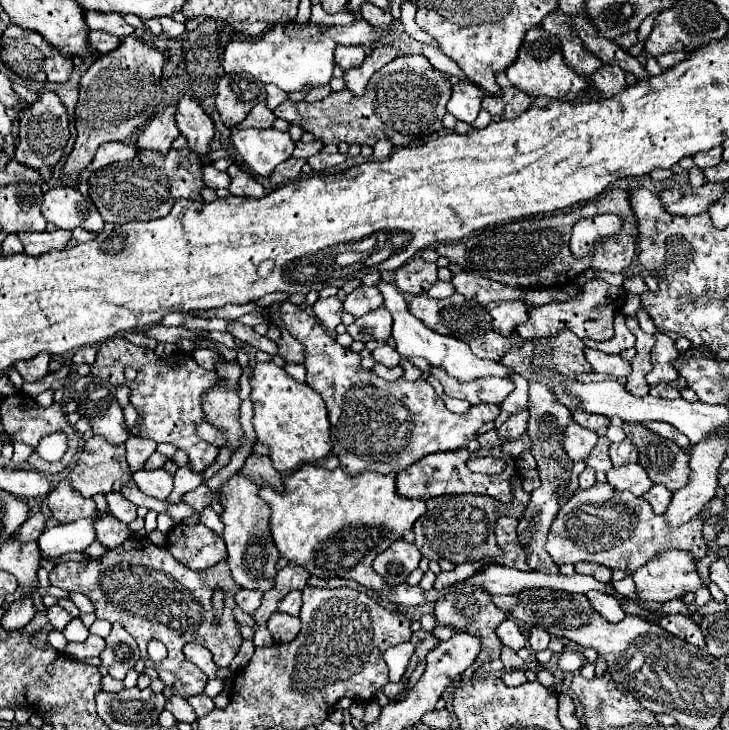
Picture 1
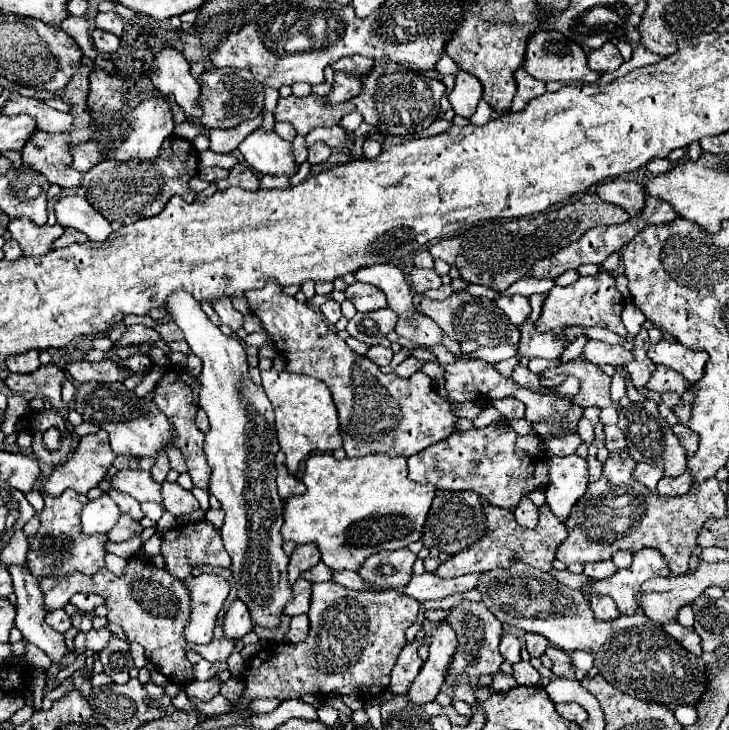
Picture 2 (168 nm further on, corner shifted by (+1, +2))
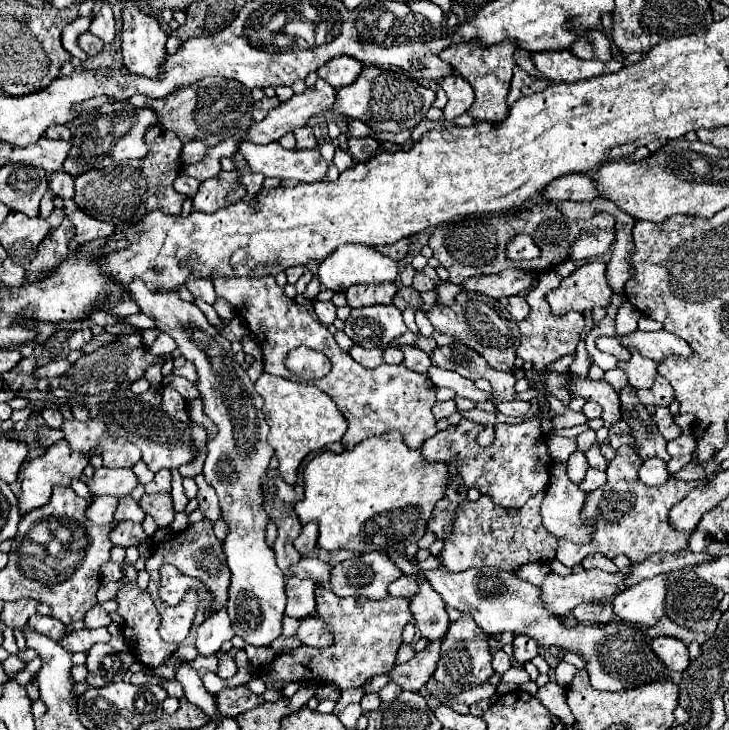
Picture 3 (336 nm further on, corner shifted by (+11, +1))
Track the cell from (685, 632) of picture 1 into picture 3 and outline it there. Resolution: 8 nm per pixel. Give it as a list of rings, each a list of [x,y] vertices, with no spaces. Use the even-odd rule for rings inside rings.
[[[656,637],[650,647],[660,657],[660,661],[666,665],[666,669],[670,669],[670,671],[682,673],[690,665],[688,647],[684,643],[680,643],[680,639]]]

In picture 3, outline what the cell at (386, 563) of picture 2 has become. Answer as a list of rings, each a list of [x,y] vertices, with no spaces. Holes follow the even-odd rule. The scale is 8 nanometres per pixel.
[[[378,551],[364,553],[364,559],[350,559],[332,567],[330,589],[338,597],[366,597],[372,601],[388,595],[388,583],[402,577],[402,571]]]

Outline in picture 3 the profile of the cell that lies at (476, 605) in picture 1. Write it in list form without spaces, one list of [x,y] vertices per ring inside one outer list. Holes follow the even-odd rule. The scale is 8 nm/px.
[[[462,615],[462,619],[452,623],[448,629],[448,635],[442,643],[440,661],[438,661],[434,679],[446,687],[456,685],[456,683],[466,685],[466,687],[482,685],[494,675],[490,659],[492,659],[492,653],[488,649],[488,635],[484,635],[484,631],[480,631],[480,627],[476,627],[476,623],[468,619],[468,615]]]

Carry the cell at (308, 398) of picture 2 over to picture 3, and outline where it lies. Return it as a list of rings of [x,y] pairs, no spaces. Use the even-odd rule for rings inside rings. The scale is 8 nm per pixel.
[[[264,373],[256,381],[256,391],[264,397],[264,415],[270,425],[268,443],[274,449],[274,455],[280,463],[278,469],[284,481],[294,485],[298,481],[298,467],[304,461],[304,457],[308,453],[320,451],[328,443],[340,441],[348,429],[348,421],[338,411],[336,403],[314,385],[294,383],[294,381]]]

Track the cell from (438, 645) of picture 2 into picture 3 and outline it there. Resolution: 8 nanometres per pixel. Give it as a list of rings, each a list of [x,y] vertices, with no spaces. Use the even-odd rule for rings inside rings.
[[[418,581],[418,591],[410,599],[410,609],[414,613],[414,621],[424,637],[430,641],[440,639],[450,623],[448,623],[448,613],[444,607],[442,597],[430,587],[428,581]]]

